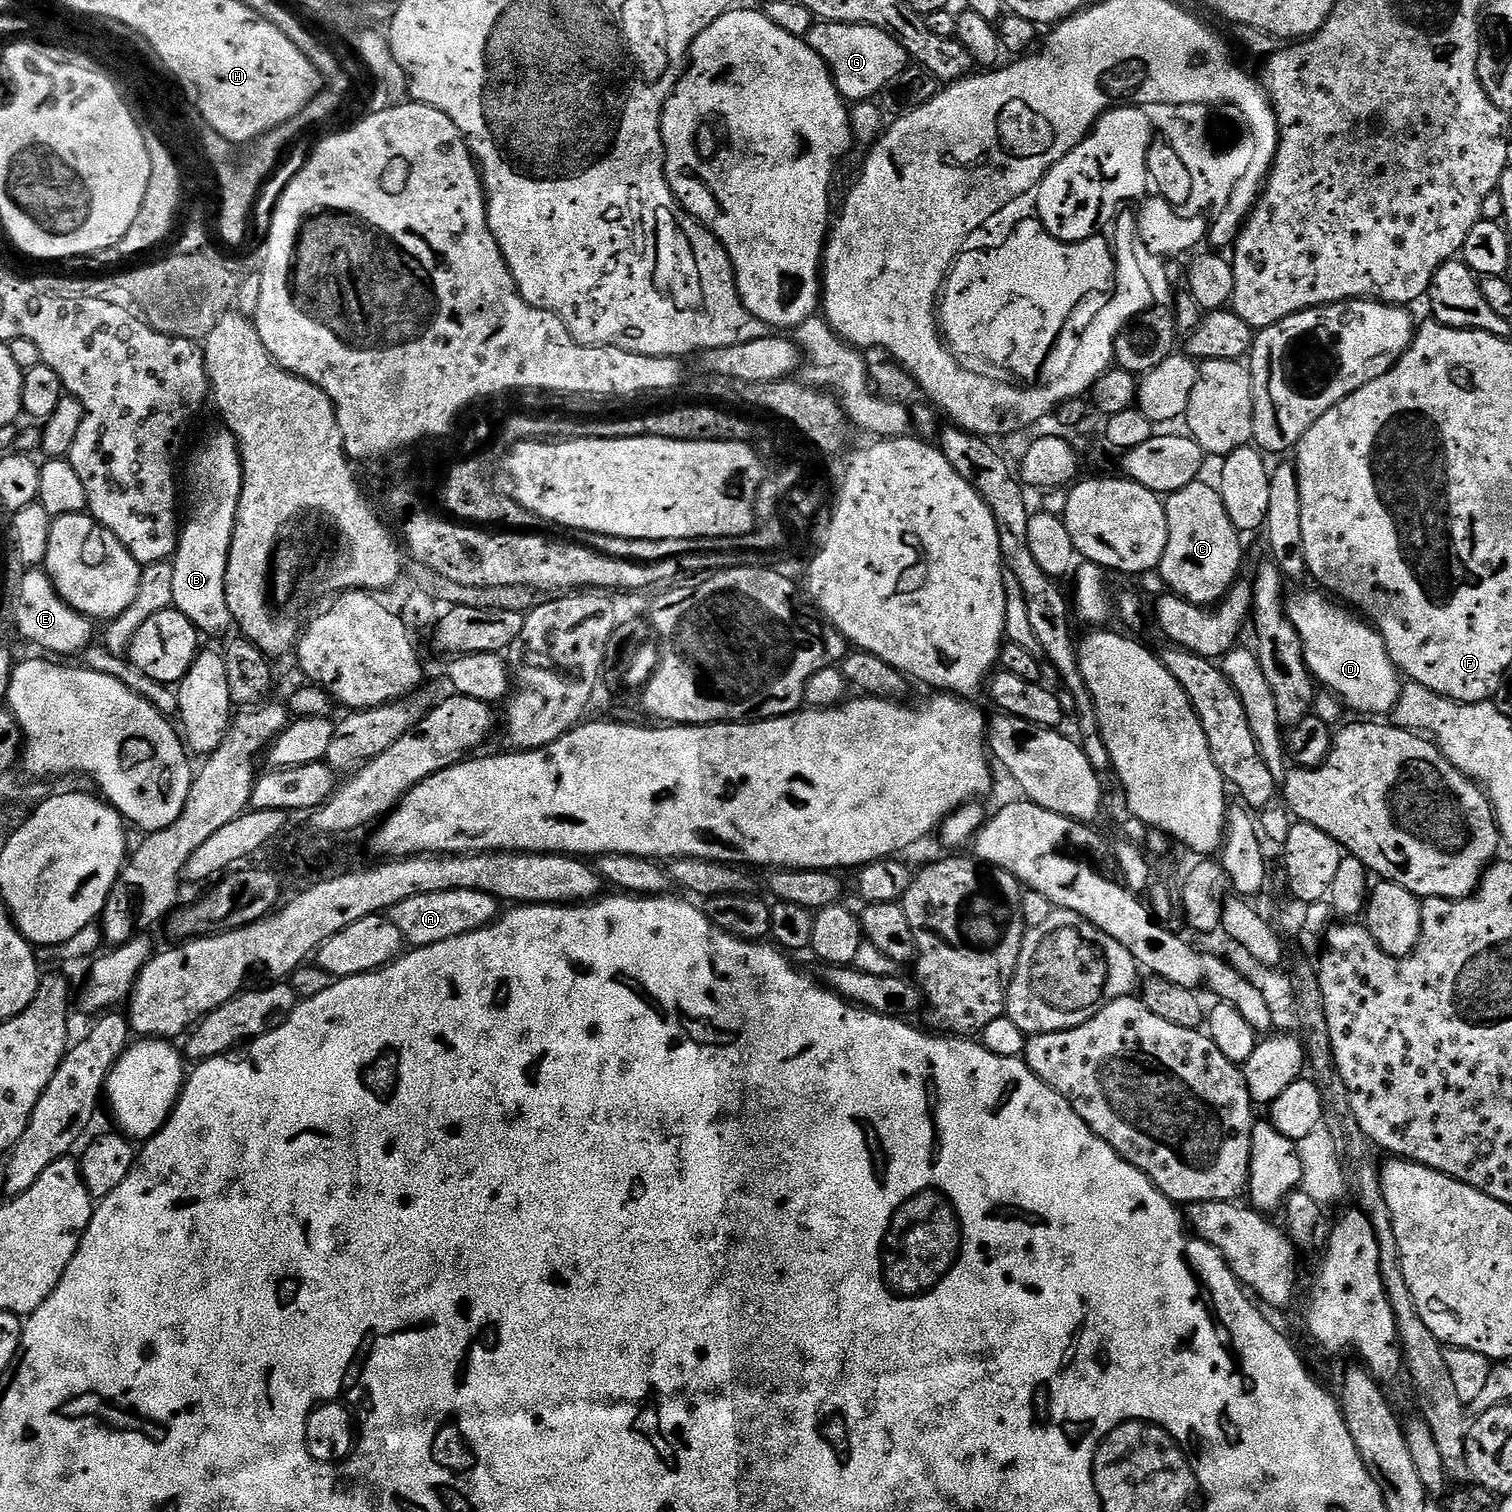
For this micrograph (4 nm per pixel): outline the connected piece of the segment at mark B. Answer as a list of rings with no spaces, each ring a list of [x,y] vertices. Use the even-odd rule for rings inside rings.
[[[227,431],[206,439],[190,458],[188,486],[194,504],[188,522],[181,527],[169,580],[173,607],[186,614],[197,631],[206,636],[230,630],[233,623],[226,606],[224,576],[243,481],[239,445]]]

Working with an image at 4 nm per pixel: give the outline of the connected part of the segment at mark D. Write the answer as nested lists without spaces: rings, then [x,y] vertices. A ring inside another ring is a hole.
[[[1304,592],[1293,600],[1291,597],[1286,604],[1290,622],[1300,635],[1304,661],[1313,681],[1339,696],[1347,711],[1349,708],[1352,712],[1361,712],[1364,718],[1387,717],[1400,697],[1402,673],[1390,658],[1384,640],[1371,623],[1316,592]]]

